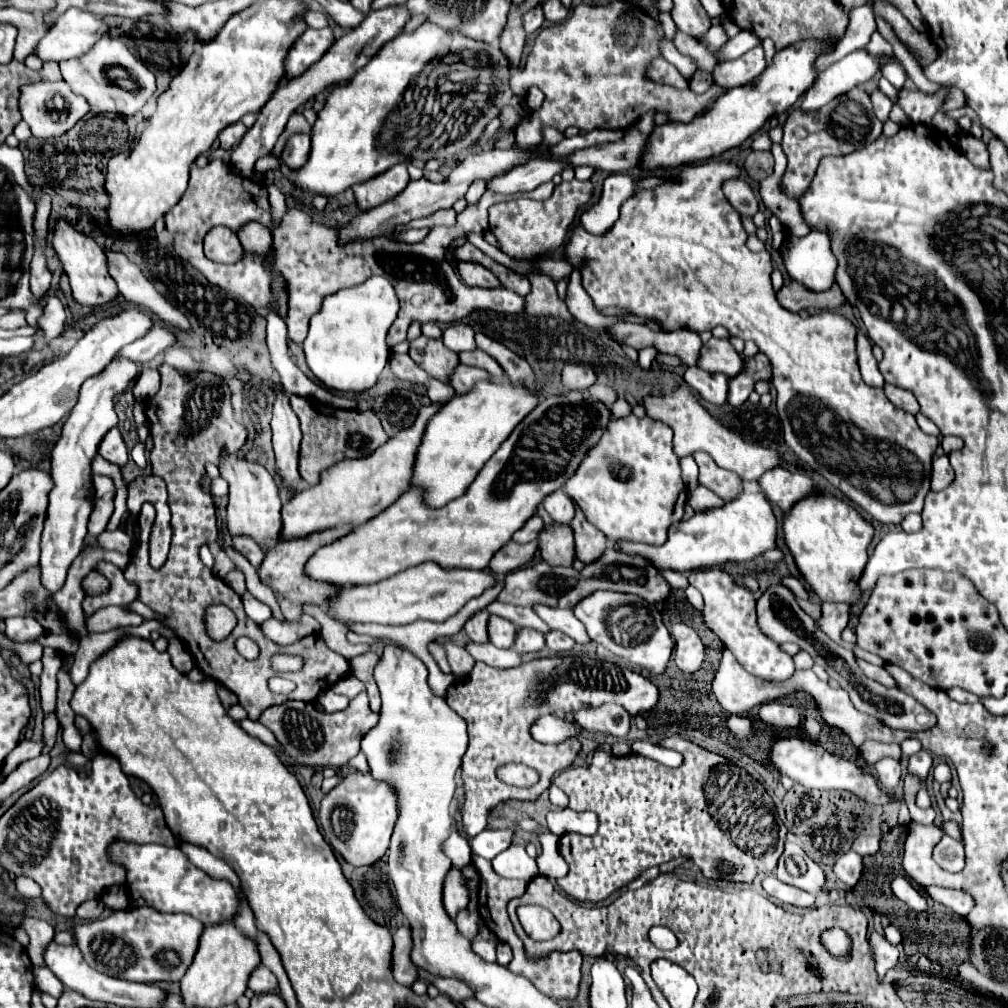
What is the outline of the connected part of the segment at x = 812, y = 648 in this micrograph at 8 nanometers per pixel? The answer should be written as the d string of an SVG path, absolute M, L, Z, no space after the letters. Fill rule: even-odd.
M770 585L762 597L756 603L756 611L758 611L758 625L760 629L774 639L776 643L786 643L792 641L796 645L800 645L800 649L808 651L814 659L814 663L822 665L826 669L826 673L830 677L834 677L842 689L848 691L854 707L866 715L872 715L876 719L880 719L886 727L892 729L904 729L904 731L924 731L936 725L936 717L922 705L918 703L914 697L906 695L900 689L886 689L884 685L868 679L860 667L856 665L856 657L852 651L840 647L836 641L832 641L828 635L824 635L824 631L820 631L816 627L816 619L812 619L796 601L794 593L784 587L784 585Z

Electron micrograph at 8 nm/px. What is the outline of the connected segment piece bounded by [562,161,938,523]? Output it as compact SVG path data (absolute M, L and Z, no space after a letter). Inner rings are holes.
M724 161L686 165L680 171L678 185L662 185L652 191L636 191L628 201L624 201L618 221L606 233L592 235L580 223L574 225L570 229L568 241L562 247L562 257L582 273L582 283L598 309L620 307L622 311L628 311L628 315L656 321L664 331L686 327L702 333L714 329L716 325L724 325L730 335L736 335L744 341L754 341L772 363L772 385L778 391L776 409L782 421L784 441L796 453L796 457L826 477L848 499L852 499L882 523L900 523L908 513L920 513L924 497L930 491L932 455L938 447L938 439L926 435L918 427L914 415L894 407L882 389L870 387L862 381L856 355L858 329L844 315L822 311L802 319L778 303L776 291L770 283L772 263L768 253L752 253L746 247L748 235L742 227L742 219L720 189L724 179L738 175L738 167ZM830 415L834 417L834 431L832 423L828 421ZM836 421L852 423L860 429L860 433L842 431L836 437ZM892 443L914 455L914 471L910 469L904 473L904 467L898 467L900 461L894 461L892 471L892 451L896 451ZM898 483L900 495L894 495L892 489Z

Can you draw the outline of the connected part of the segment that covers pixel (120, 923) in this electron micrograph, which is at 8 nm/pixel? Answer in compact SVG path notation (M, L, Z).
M136 907L130 911L112 911L104 919L76 925L74 937L76 937L76 945L82 949L86 963L96 971L126 981L158 983L158 981L180 981L184 977L198 949L198 939L202 931L204 931L204 923L200 923L194 917L188 917L186 913L160 913L152 907Z

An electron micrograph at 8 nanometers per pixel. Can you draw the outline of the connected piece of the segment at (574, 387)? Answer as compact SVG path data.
M564 365L562 369L562 385L568 391L584 391L592 387L596 381L596 375L592 369L580 367L580 365Z

